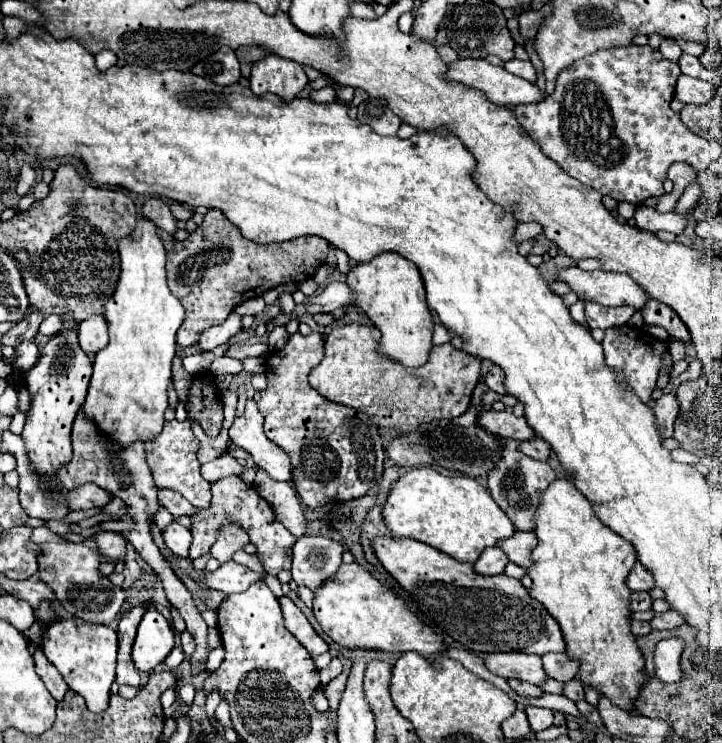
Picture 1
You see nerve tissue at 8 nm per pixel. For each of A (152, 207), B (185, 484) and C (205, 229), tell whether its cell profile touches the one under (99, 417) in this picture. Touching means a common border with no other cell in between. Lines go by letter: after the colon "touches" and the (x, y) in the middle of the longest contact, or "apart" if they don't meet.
A: touches (150, 221)
B: touches (157, 435)
C: touches (173, 294)

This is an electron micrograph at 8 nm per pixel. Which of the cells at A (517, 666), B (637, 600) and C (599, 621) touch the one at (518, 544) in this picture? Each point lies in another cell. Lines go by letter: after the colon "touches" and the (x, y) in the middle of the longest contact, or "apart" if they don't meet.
A: apart
B: apart
C: touches (533, 549)

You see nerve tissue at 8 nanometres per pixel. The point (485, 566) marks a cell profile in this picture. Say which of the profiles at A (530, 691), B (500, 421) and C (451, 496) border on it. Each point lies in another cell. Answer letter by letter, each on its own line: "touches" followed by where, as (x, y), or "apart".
A: apart
B: apart
C: touches (482, 552)

